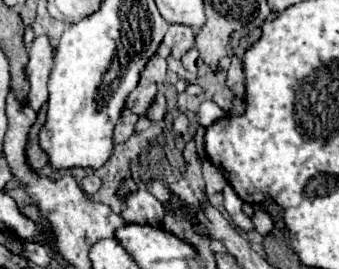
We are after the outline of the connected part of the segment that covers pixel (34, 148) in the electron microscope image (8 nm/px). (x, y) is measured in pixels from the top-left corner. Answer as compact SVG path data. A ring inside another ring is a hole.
M46 108L38 112L38 118L34 122L34 126L30 128L30 134L28 134L28 146L26 146L26 156L28 156L28 162L34 170L42 170L46 164L48 164L48 154L40 148L38 144L38 134L44 126L44 118L46 118Z

